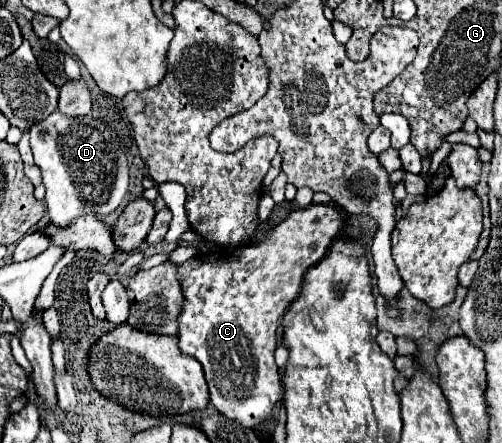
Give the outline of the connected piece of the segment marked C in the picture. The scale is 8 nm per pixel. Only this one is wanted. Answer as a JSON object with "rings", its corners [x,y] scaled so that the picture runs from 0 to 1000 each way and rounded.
{"rings":[[[620,463],[584,476],[548,512],[568,521],[544,526],[512,553],[436,558],[357,598],[369,666],[357,711],[357,788],[404,824],[420,910],[452,946],[508,964],[560,905],[564,865],[548,824],[556,720],[596,666],[612,607],[651,576],[687,508],[683,472]]]}

